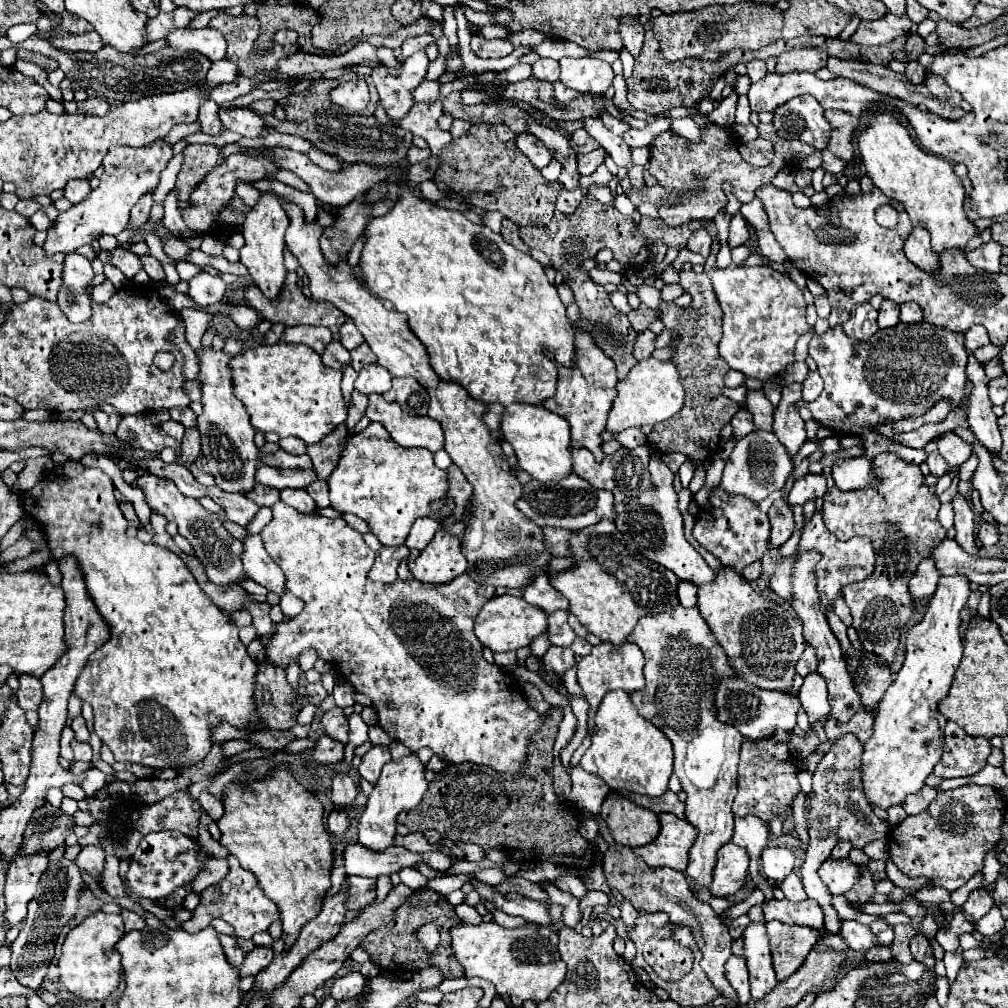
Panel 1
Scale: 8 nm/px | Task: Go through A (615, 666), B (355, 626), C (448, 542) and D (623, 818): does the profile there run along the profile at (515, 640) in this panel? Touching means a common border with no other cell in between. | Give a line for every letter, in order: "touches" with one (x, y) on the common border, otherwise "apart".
A: apart
B: touches (473, 623)
C: apart
D: apart

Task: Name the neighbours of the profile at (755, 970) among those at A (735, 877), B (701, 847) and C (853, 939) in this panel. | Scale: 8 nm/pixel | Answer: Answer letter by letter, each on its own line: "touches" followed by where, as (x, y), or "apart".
A: apart
B: apart
C: apart

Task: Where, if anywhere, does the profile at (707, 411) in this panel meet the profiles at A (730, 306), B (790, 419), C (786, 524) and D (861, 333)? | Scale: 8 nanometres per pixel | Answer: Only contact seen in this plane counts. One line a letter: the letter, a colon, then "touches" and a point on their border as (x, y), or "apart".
A: touches (721, 322)
B: apart
C: apart
D: apart

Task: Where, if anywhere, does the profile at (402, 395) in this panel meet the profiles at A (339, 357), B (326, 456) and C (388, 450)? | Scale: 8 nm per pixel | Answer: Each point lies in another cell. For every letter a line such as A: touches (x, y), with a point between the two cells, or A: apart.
A: apart
B: apart
C: apart

